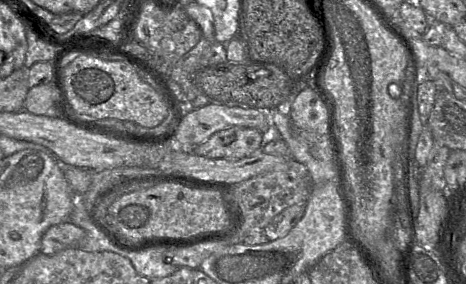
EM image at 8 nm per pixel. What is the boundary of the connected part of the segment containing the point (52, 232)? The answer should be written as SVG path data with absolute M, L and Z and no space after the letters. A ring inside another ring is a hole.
M70 222L53 225L42 237L40 253L53 255L64 249L78 248L84 237L84 230Z

